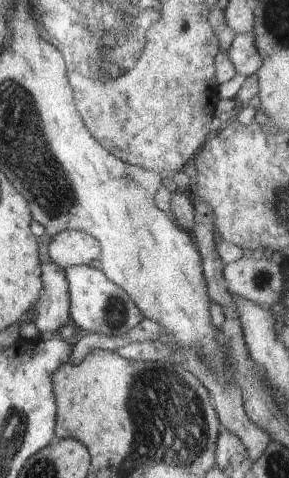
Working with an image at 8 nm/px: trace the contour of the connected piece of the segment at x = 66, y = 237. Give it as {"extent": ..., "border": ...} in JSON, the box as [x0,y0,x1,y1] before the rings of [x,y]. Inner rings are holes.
{"extent":[48,230,100,270],"border":[[[68,230],[52,237],[48,251],[50,259],[63,270],[69,266],[91,265],[100,252],[100,246],[86,232]]]}

